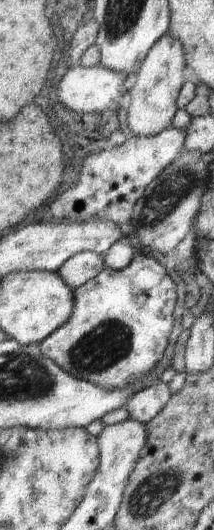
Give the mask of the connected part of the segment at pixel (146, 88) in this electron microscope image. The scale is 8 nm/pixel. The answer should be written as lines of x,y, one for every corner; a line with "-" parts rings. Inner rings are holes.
168,32
157,40
147,52
136,70
135,83
128,90
130,103
126,109
126,124
135,136
151,136
171,126
176,111
176,98
181,85
183,69
186,67
181,43

